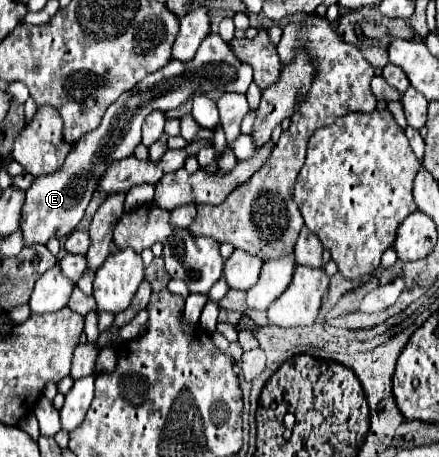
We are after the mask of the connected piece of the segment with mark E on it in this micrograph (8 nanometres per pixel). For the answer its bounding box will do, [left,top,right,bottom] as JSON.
[21,35,253,245]

